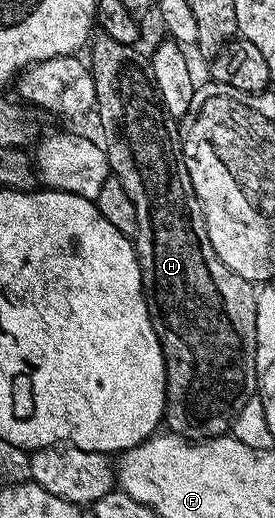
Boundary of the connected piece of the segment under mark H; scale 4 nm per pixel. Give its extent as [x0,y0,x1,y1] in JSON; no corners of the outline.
[90,32,258,440]

